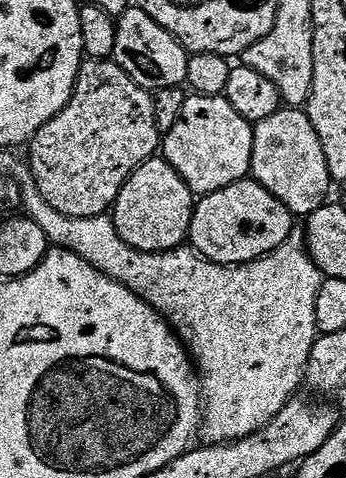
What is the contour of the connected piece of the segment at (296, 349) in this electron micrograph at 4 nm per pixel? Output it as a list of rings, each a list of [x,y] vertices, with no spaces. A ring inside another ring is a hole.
[[[24,171],[21,177],[18,177],[20,186],[20,200],[22,209],[26,216],[38,226],[42,227],[49,246],[57,249],[68,249],[74,255],[78,255],[86,263],[90,263],[90,267],[94,267],[102,275],[106,275],[111,281],[116,281],[120,285],[125,285],[134,295],[138,295],[149,305],[154,311],[158,311],[161,317],[172,326],[172,330],[180,338],[185,349],[188,350],[188,356],[194,362],[195,372],[198,374],[200,382],[200,395],[202,398],[202,437],[204,433],[204,441],[222,445],[242,439],[246,435],[250,435],[254,431],[258,431],[262,427],[266,427],[266,423],[270,423],[270,419],[274,419],[278,415],[278,411],[282,411],[282,407],[286,407],[286,403],[297,396],[296,389],[306,377],[306,366],[312,348],[318,336],[316,331],[316,320],[314,319],[314,302],[318,299],[318,291],[322,287],[325,276],[321,273],[319,267],[311,260],[308,250],[305,248],[305,234],[300,231],[293,231],[291,235],[285,239],[277,249],[270,251],[266,256],[254,259],[245,265],[219,265],[213,261],[207,261],[205,257],[200,256],[195,249],[191,247],[181,247],[171,249],[170,251],[162,251],[161,253],[147,253],[146,251],[138,251],[134,247],[130,247],[130,243],[126,243],[118,235],[118,231],[114,227],[111,216],[101,215],[99,217],[71,217],[65,213],[60,213],[54,207],[50,207],[50,203],[42,195],[42,191],[38,191],[36,180],[32,178],[31,172]]]

